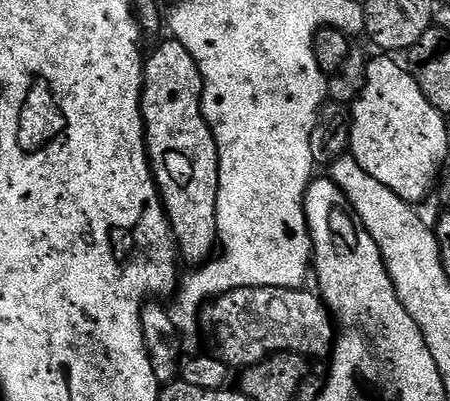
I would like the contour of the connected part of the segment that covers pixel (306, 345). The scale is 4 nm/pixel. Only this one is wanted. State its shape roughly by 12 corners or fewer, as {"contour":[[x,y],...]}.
{"contour":[[248,286],[204,303],[231,368],[286,352],[328,359],[320,293]]}

